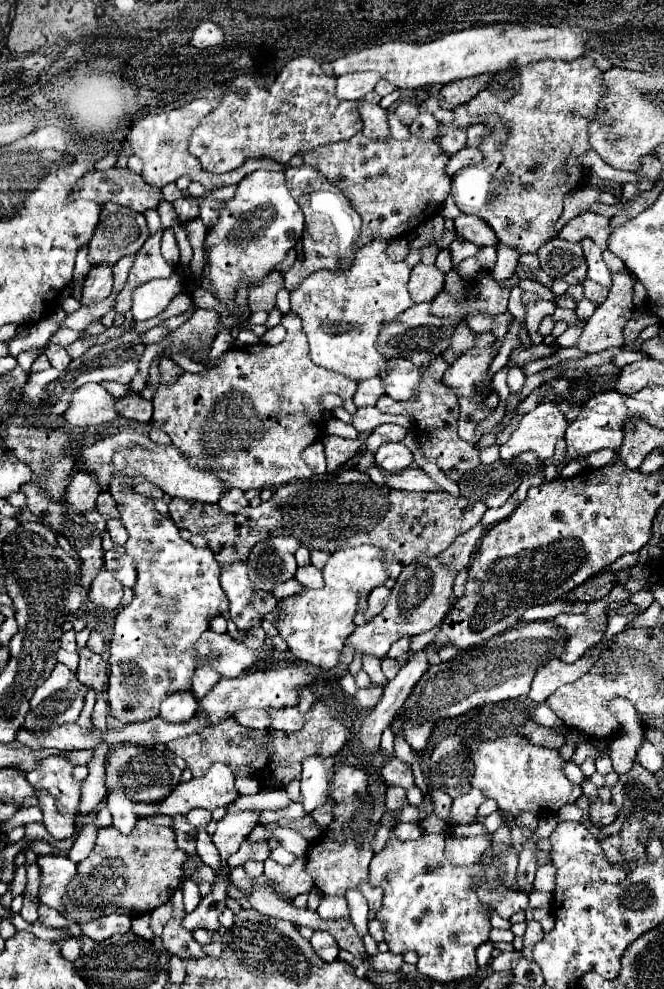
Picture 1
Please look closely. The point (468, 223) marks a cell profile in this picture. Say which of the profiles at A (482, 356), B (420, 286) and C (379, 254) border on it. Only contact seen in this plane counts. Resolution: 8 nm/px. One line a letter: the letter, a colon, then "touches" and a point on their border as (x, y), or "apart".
A: apart
B: apart
C: apart

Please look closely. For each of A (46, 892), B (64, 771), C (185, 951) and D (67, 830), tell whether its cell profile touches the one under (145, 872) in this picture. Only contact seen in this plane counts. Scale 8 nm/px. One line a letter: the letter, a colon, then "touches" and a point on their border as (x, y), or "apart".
A: touches (67, 887)
B: apart
C: touches (175, 891)
D: apart

